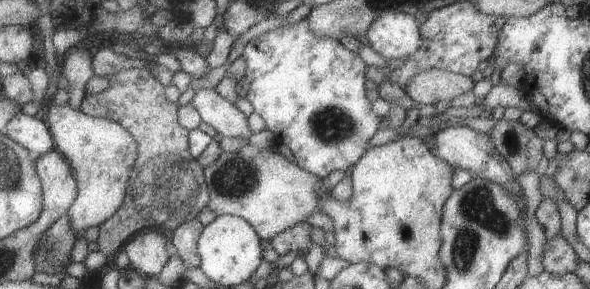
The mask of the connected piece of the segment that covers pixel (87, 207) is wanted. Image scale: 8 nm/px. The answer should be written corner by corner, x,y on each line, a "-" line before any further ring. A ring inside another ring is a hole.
70,101
64,106
51,104
46,120
55,134
57,149
71,162
79,180
79,197
69,213
78,244
84,246
88,230
92,226
101,227
114,218
125,203
130,179
139,159
139,142
123,124
106,117
87,115
76,110

